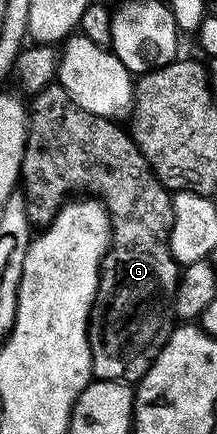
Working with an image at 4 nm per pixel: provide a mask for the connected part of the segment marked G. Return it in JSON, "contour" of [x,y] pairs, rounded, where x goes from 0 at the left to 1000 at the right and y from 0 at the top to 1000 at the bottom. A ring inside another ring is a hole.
{"contour":[[[272,191],[226,194],[138,230],[129,316],[88,422],[111,445],[120,493],[166,521],[226,516],[336,447],[419,447],[498,488],[516,505],[516,558],[498,565],[479,606],[461,611],[461,657],[442,671],[442,698],[424,703],[424,728],[406,737],[424,864],[447,876],[641,880],[793,767],[834,611],[797,594],[774,565],[802,512],[793,445],[700,396],[604,311],[535,286],[548,283],[530,274],[378,253],[378,244],[346,240]]]}

